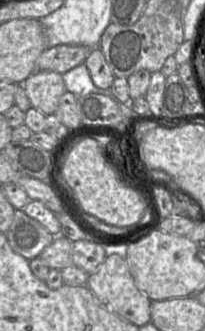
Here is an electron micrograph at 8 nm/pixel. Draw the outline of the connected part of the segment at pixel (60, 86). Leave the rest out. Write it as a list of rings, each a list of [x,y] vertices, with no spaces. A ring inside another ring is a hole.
[[[36,70],[23,83],[32,107],[46,116],[56,112],[60,98],[67,91],[62,75],[51,70]]]

